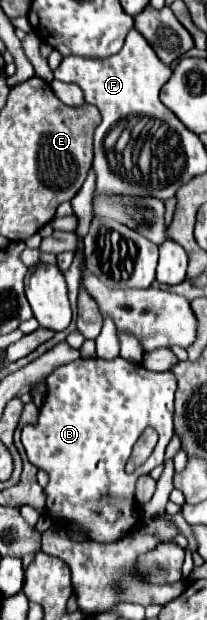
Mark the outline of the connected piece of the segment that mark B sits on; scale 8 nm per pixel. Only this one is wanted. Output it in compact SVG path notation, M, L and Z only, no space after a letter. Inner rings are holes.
M116 357L112 361L104 361L104 359L78 359L78 361L72 361L70 365L62 365L60 369L56 369L48 379L46 379L46 385L48 385L48 397L40 409L40 417L38 417L38 425L26 425L22 429L22 445L28 453L28 459L32 465L36 465L38 469L44 469L48 475L50 475L50 483L46 485L44 493L46 493L46 511L48 515L54 515L56 519L64 519L64 521L72 521L72 525L78 525L82 533L86 533L92 541L100 541L100 543L112 543L112 541L118 541L122 535L126 535L138 521L138 507L134 505L134 485L136 485L136 479L140 475L148 475L154 467L162 465L164 463L164 451L166 451L166 445L170 443L170 439L174 437L174 425L172 425L172 415L174 415L174 391L176 391L176 381L174 381L174 373L166 371L166 373L154 373L154 371L148 371L144 365L140 363L128 363L126 359L122 357ZM146 427L154 427L160 435L158 439L158 445L154 449L154 453L138 467L134 469L132 473L126 473L126 461L132 453L132 445L136 443L136 439L140 437L140 433L146 429Z

